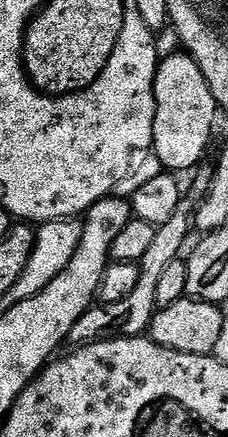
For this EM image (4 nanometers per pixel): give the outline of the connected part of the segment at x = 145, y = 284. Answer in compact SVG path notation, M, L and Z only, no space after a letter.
M189 196L184 197L173 216L155 228L153 244L149 248L149 252L145 252L143 261L138 263L137 288L133 288L133 292L129 292L129 296L117 300L117 304L92 305L91 309L85 312L85 316L81 316L81 320L77 320L77 324L73 324L73 332L69 332L67 342L72 347L87 346L90 342L100 342L106 338L120 336L138 338L148 333L157 309L157 284L165 273L167 265L180 261L181 255L184 253L183 245L186 244L187 237L195 230L196 209L196 199L193 200Z

